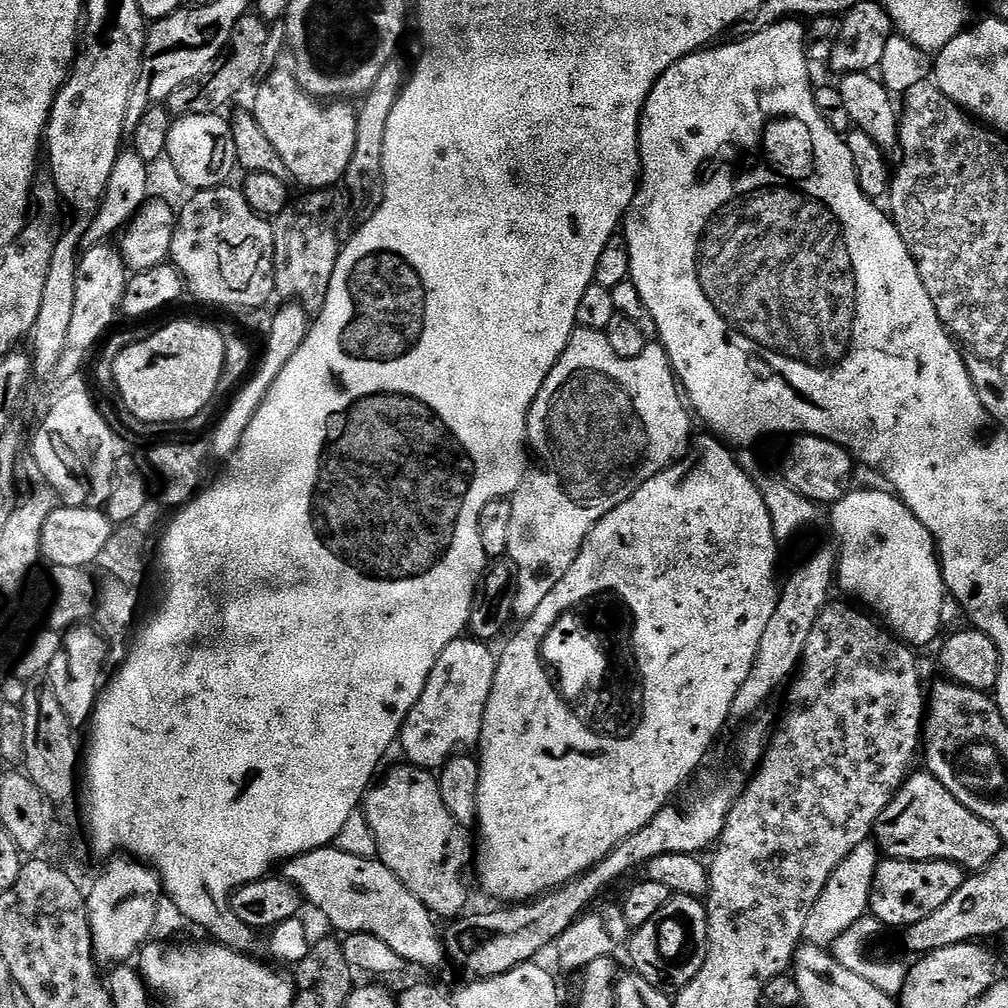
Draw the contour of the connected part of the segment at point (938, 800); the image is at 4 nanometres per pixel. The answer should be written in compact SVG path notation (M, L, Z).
M931 774L923 775L905 779L884 813L876 819L874 843L877 849L893 860L945 860L969 873L979 872L1000 852L1000 836L994 826L962 806Z

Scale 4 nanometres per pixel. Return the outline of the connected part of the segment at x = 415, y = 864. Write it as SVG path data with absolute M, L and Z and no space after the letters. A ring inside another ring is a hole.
M403 767L397 772L390 773L381 784L373 783L362 800L362 812L364 808L362 819L368 835L372 838L375 859L389 875L395 876L400 881L400 885L410 895L421 900L433 917L459 917L465 911L464 903L468 900L468 892L464 889L466 852L464 840L460 837L461 829L442 806L433 773L428 770Z

